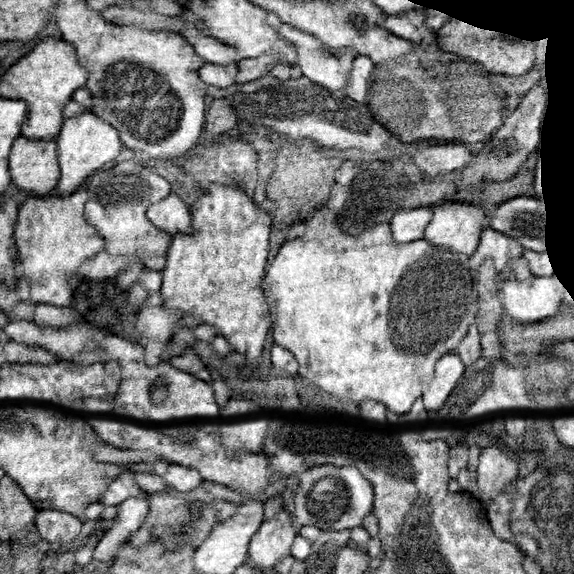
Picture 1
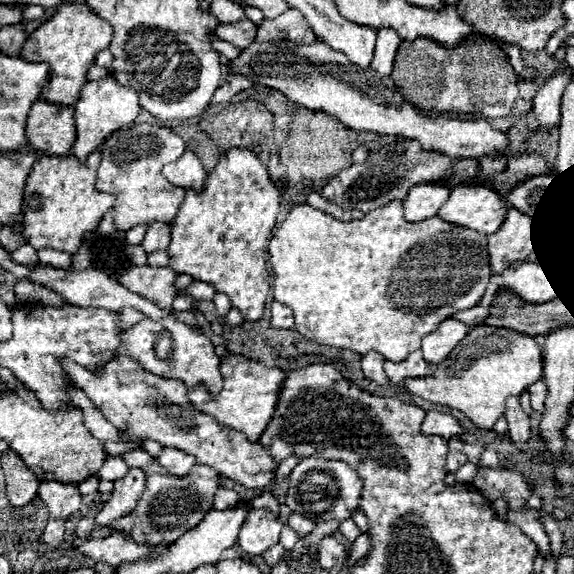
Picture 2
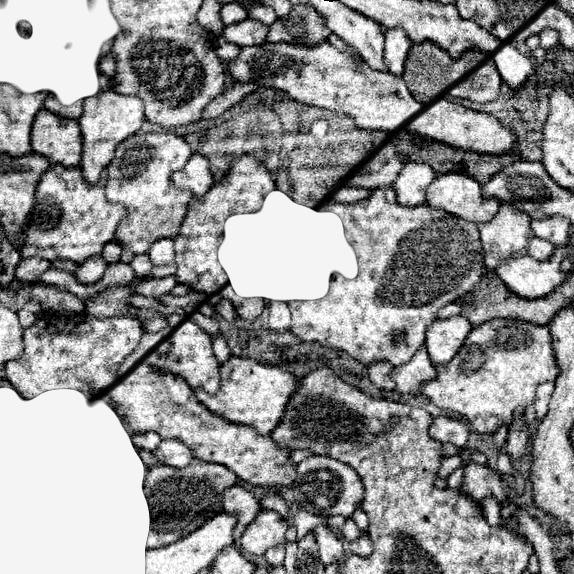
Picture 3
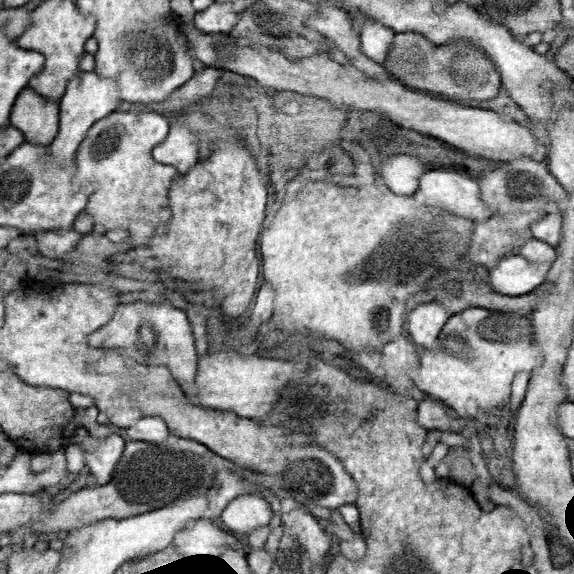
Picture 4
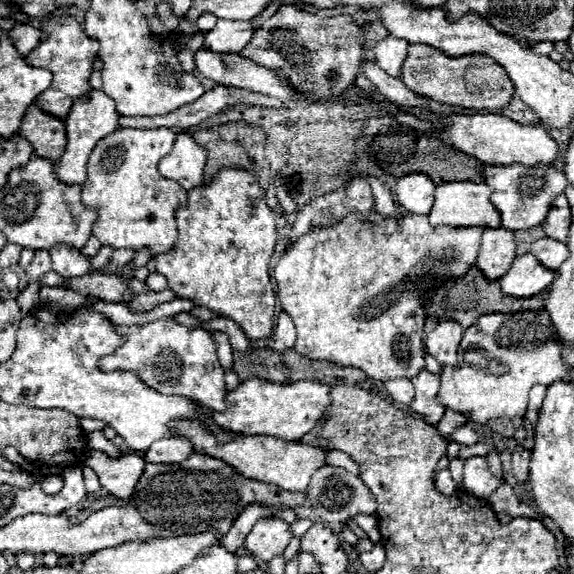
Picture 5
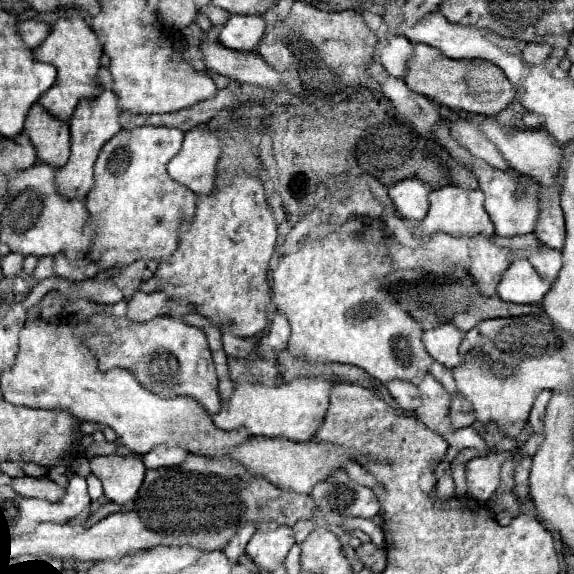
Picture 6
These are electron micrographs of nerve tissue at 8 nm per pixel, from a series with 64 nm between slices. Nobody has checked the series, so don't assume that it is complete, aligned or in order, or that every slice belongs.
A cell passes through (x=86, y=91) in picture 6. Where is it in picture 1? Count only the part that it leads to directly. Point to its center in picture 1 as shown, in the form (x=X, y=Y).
(x=45, y=80)

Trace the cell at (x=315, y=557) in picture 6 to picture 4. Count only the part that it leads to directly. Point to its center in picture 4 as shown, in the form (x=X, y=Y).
(x=308, y=530)

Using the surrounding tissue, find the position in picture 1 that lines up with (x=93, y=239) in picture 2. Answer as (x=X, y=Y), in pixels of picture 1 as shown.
(x=84, y=289)

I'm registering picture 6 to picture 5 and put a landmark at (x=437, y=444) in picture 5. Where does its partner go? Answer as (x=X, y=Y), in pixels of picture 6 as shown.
(x=438, y=445)

